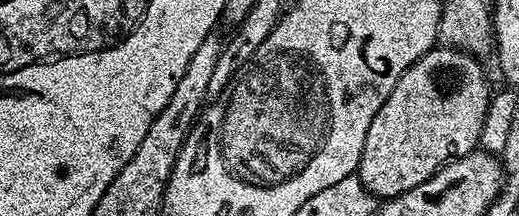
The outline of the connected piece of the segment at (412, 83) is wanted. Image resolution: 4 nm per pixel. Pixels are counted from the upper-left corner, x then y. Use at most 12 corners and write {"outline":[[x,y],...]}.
{"outline":[[426,51],[370,120],[358,177],[377,199],[477,149],[488,74]]}

